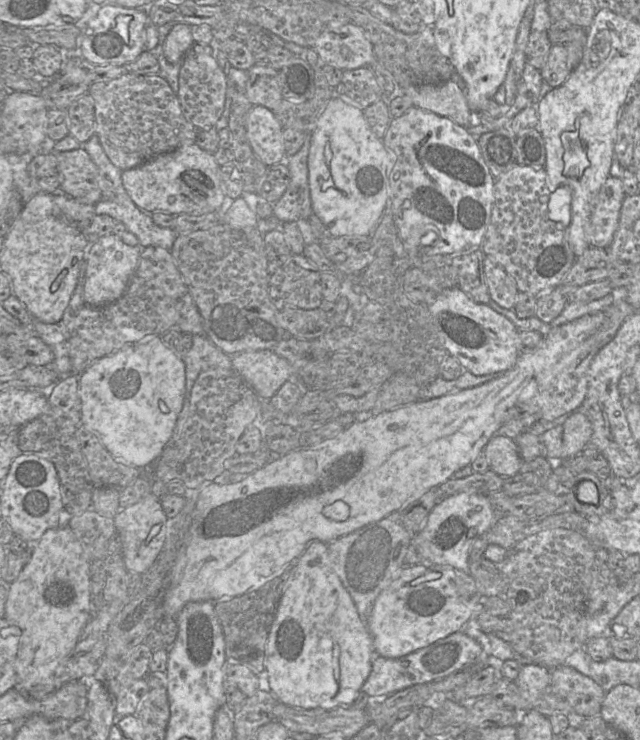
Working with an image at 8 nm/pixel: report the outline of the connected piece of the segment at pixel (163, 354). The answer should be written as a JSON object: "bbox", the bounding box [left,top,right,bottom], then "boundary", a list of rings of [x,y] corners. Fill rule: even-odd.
{"bbox":[78,336,186,470],"boundary":[[[161,336],[145,344],[127,344],[93,361],[78,377],[81,424],[95,435],[112,457],[140,470],[156,463],[169,445],[184,406],[186,371],[181,356],[163,342]]]}

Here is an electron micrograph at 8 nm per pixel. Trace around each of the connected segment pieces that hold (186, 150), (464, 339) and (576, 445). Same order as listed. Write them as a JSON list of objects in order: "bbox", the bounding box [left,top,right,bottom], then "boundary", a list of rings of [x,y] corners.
[{"bbox":[122,143,230,214],"boundary":[[[196,143],[154,157],[144,164],[122,171],[122,182],[132,201],[143,211],[203,214],[217,212],[230,200],[221,188],[220,165],[213,154]]]},{"bbox":[428,287,518,376],"boundary":[[[459,287],[442,291],[428,305],[437,334],[448,354],[455,357],[462,368],[477,376],[505,373],[518,360],[518,329],[505,316],[488,304],[474,301]]]},{"bbox":[560,411,592,462],"boundary":[[[579,411],[570,413],[563,423],[560,461],[563,462],[579,454],[591,436],[592,425],[588,418]]]}]

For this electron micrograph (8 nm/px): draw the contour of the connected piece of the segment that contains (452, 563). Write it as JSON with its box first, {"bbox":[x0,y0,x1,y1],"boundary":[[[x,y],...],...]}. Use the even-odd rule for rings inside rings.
{"bbox":[416,492,494,573],"boundary":[[[460,492],[440,499],[416,534],[418,550],[436,565],[469,573],[469,551],[474,540],[494,523],[494,506],[484,494]]]}

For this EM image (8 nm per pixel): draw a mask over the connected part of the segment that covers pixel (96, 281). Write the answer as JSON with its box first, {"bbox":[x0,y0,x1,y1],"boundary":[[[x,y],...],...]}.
{"bbox":[83,235,142,307],"boundary":[[[116,235],[100,237],[89,244],[86,250],[83,299],[86,305],[101,307],[118,300],[124,293],[140,259],[142,247],[125,244]]]}

